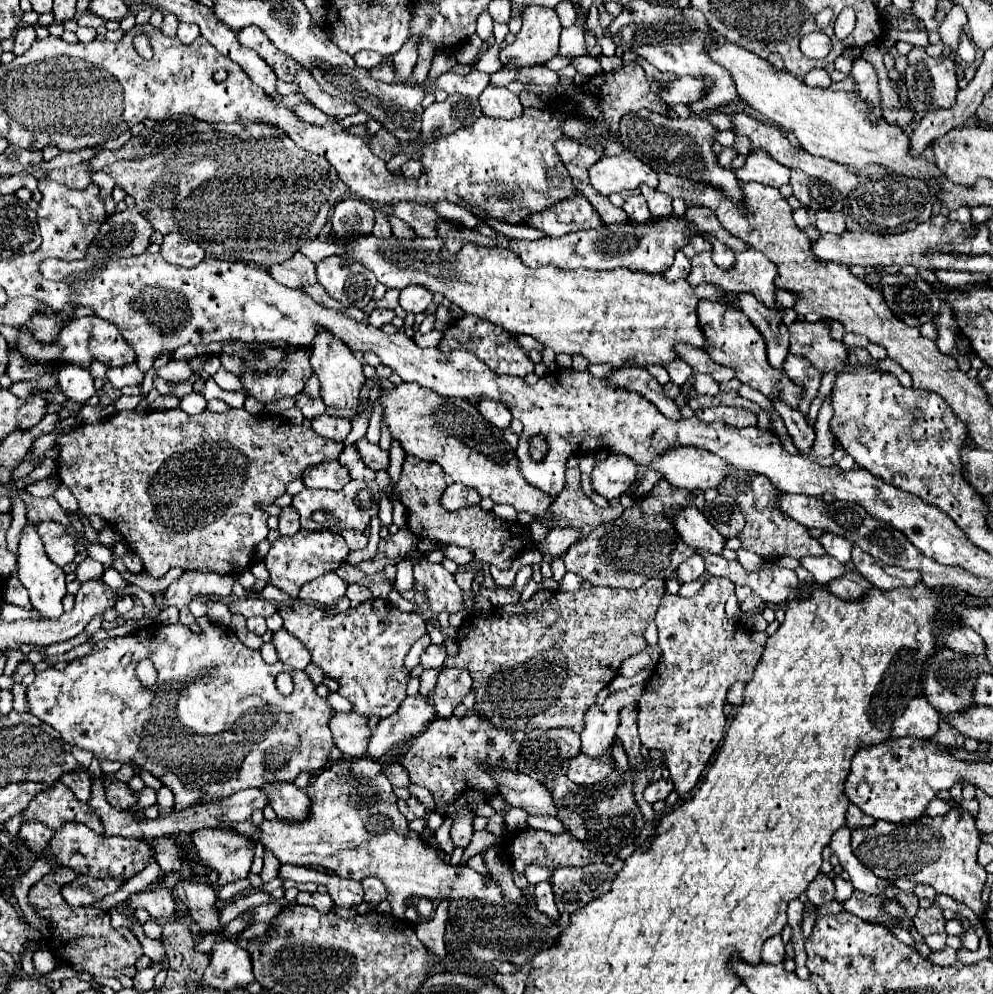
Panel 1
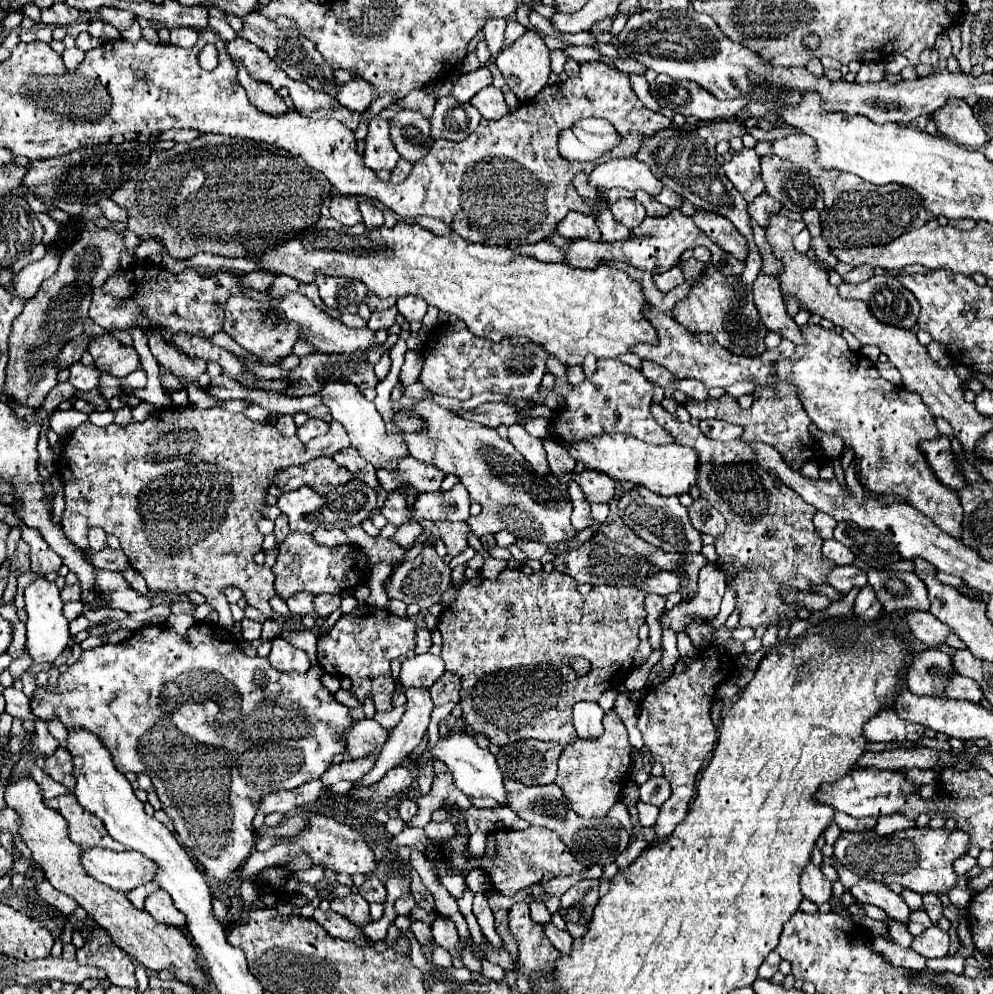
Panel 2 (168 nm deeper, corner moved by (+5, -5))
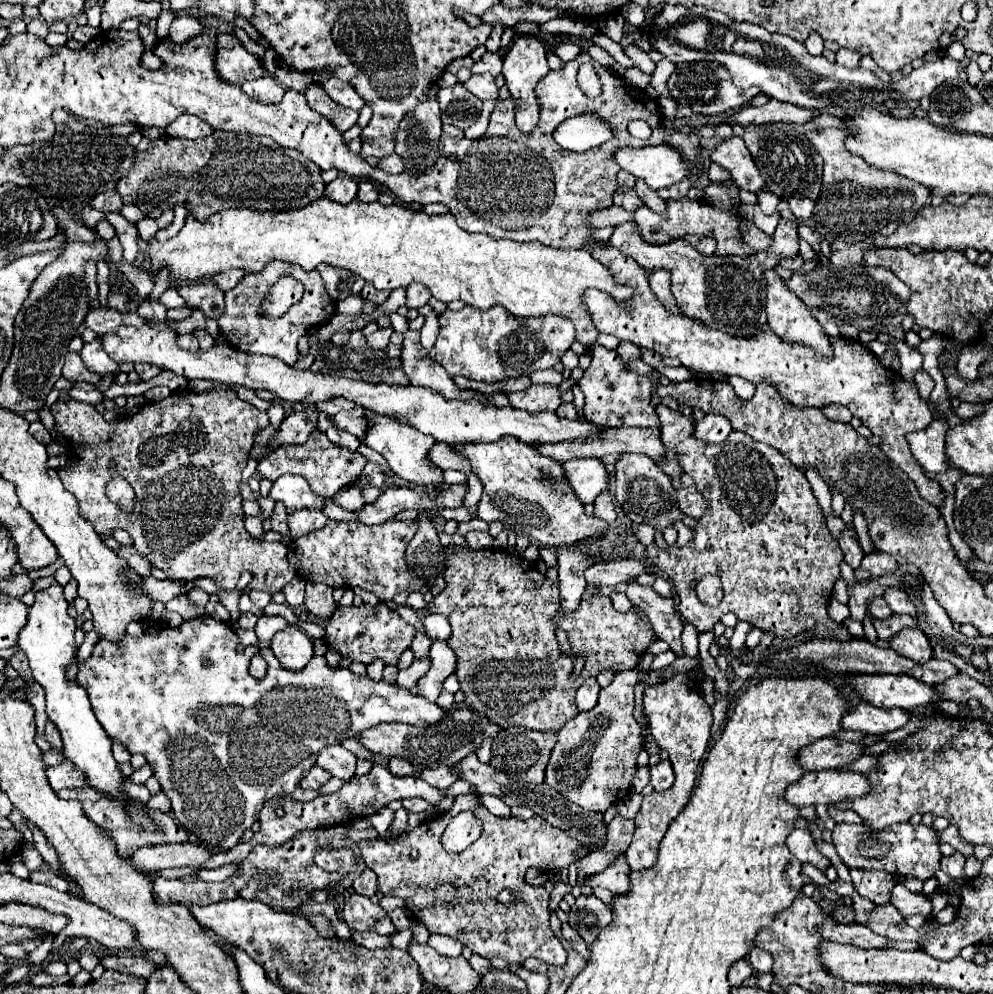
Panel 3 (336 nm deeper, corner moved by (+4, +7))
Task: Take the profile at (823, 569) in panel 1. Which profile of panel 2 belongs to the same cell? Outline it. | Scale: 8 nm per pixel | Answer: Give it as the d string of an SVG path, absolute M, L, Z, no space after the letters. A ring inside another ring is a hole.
M837 566L827 576L827 584L833 586L835 590L839 590L841 594L847 594L851 588L855 588L855 586L863 588L867 584L867 572L863 572L857 566Z

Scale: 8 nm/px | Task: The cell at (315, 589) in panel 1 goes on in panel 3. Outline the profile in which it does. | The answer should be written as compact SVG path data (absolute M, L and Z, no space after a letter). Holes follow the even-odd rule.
M294 576L284 588L284 596L286 596L286 604L290 608L296 608L296 606L302 606L304 604L304 588L306 588L306 580L302 580L300 576Z

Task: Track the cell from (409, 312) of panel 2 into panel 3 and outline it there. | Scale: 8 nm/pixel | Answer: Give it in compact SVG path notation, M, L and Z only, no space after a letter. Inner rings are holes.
M410 284L406 288L406 306L408 308L422 308L424 304L428 304L430 292L428 288L424 288L424 284Z

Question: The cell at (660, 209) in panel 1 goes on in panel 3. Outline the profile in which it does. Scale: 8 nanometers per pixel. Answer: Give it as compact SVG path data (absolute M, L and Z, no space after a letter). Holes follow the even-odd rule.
M638 180L638 182L636 182L636 192L638 192L640 200L642 200L652 212L664 212L666 200L662 200L662 198L656 194L656 190L652 190L644 180Z

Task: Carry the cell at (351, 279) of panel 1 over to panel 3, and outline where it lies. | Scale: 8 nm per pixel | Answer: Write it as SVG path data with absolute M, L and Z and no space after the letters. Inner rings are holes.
M318 264L316 270L320 272L320 276L326 284L326 292L336 302L346 300L348 296L360 294L360 290L364 286L364 280L360 276L356 276L354 272L348 272L344 268L336 268L336 266L330 266L330 264Z

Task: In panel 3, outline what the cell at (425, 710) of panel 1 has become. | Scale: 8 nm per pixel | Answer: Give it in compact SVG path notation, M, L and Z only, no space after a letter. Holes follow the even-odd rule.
M342 744L338 746L328 746L320 752L316 764L320 768L324 768L326 772L330 772L332 776L336 778L344 778L344 780L350 780L354 776L354 768L356 768L356 754L348 752Z

